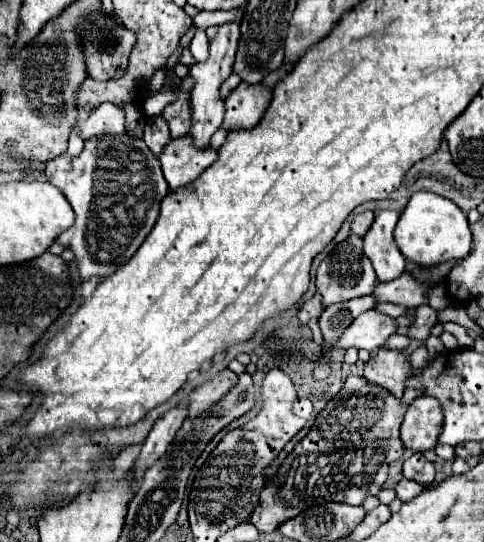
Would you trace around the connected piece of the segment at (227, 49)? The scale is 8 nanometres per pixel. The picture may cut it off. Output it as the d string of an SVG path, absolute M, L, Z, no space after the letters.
M239 22L233 24L223 24L219 26L219 32L215 36L213 42L209 42L209 60L207 62L199 62L195 66L189 68L191 76L195 78L195 88L191 90L191 110L193 110L193 126L189 136L193 138L193 142L199 148L205 148L211 140L211 136L215 134L215 130L219 130L221 122L223 122L223 114L225 114L225 102L219 96L219 88L221 84L229 78L229 74L233 72L233 58L235 58L235 50L237 50L237 42L239 42Z

